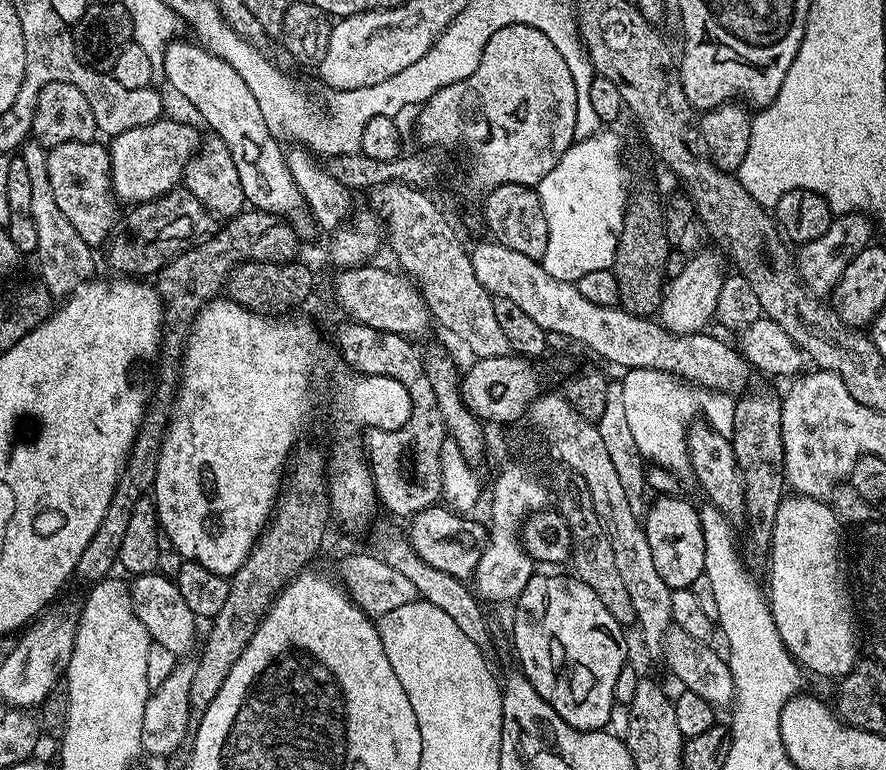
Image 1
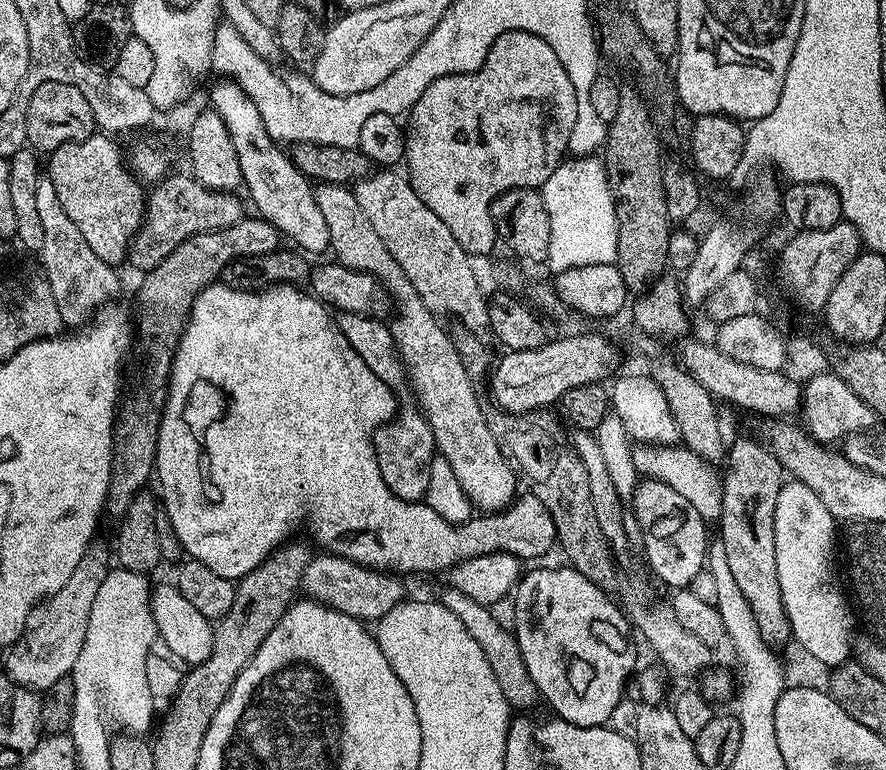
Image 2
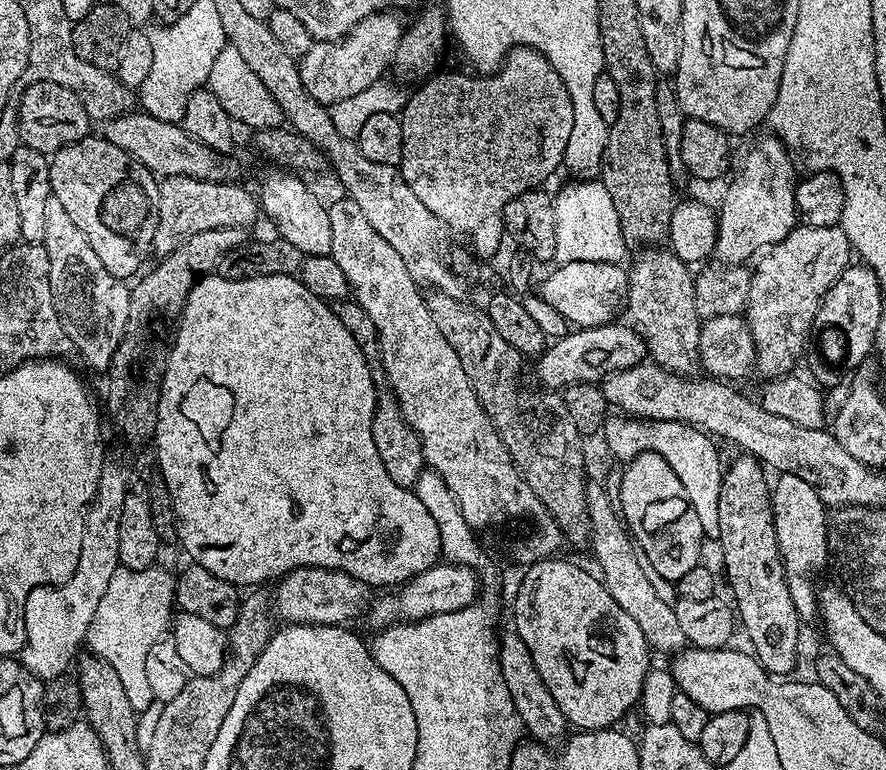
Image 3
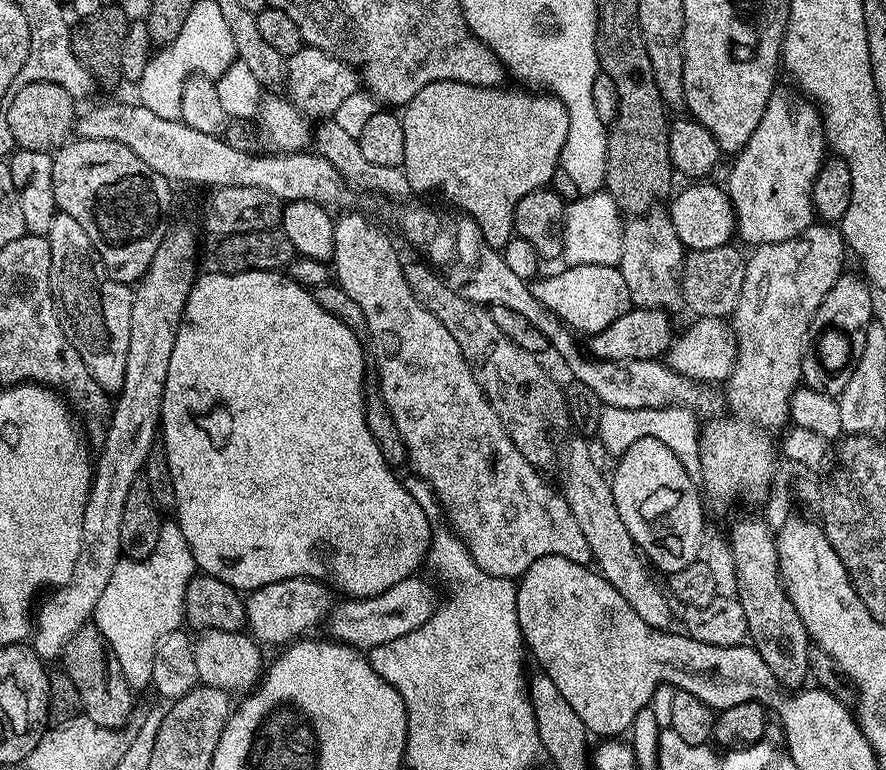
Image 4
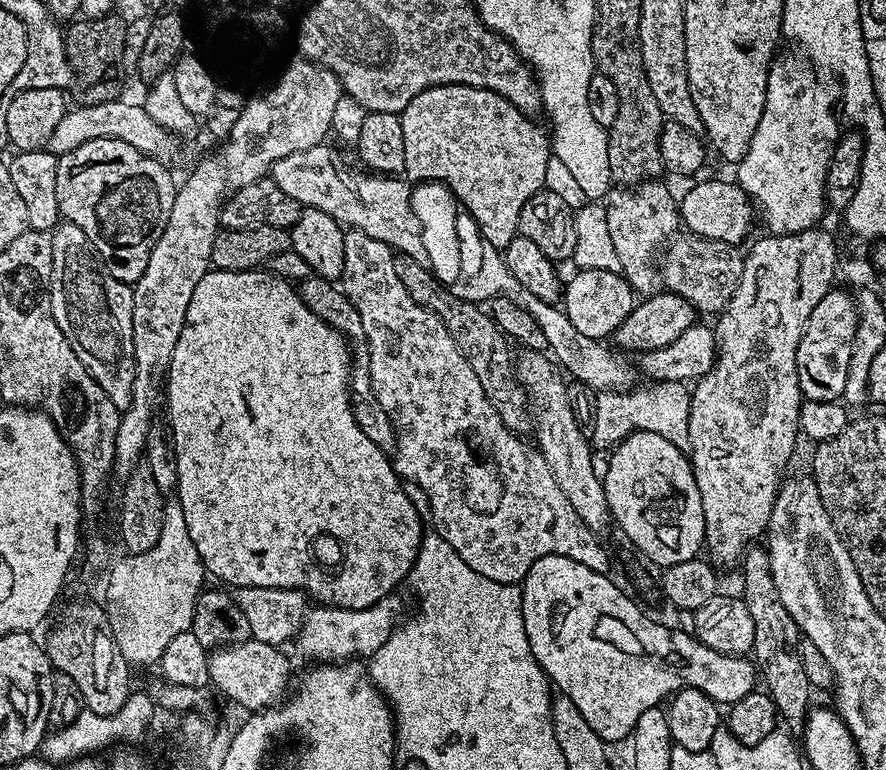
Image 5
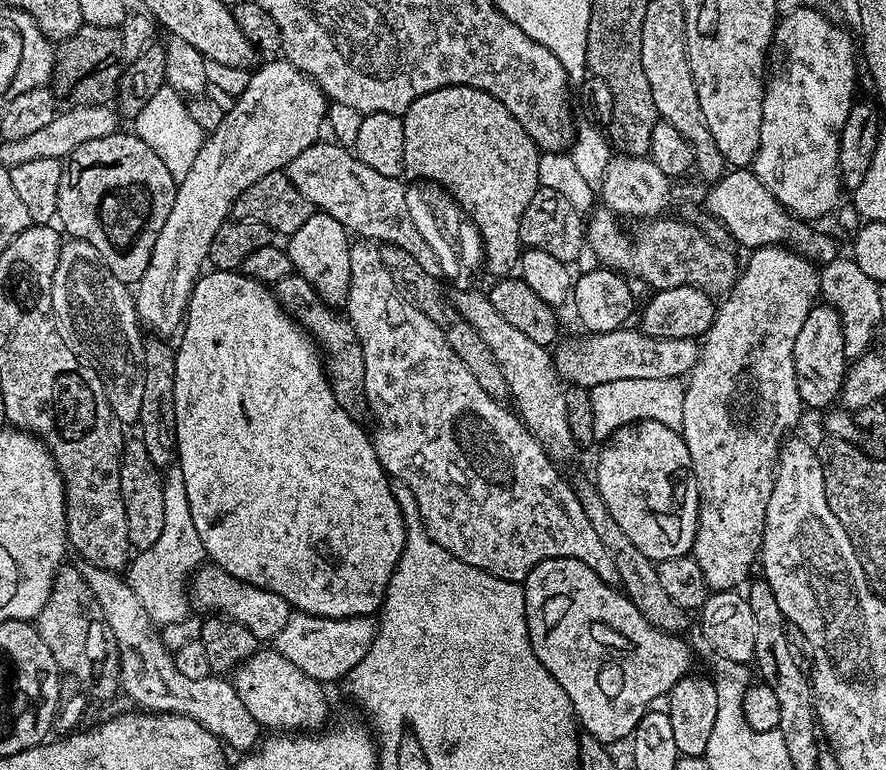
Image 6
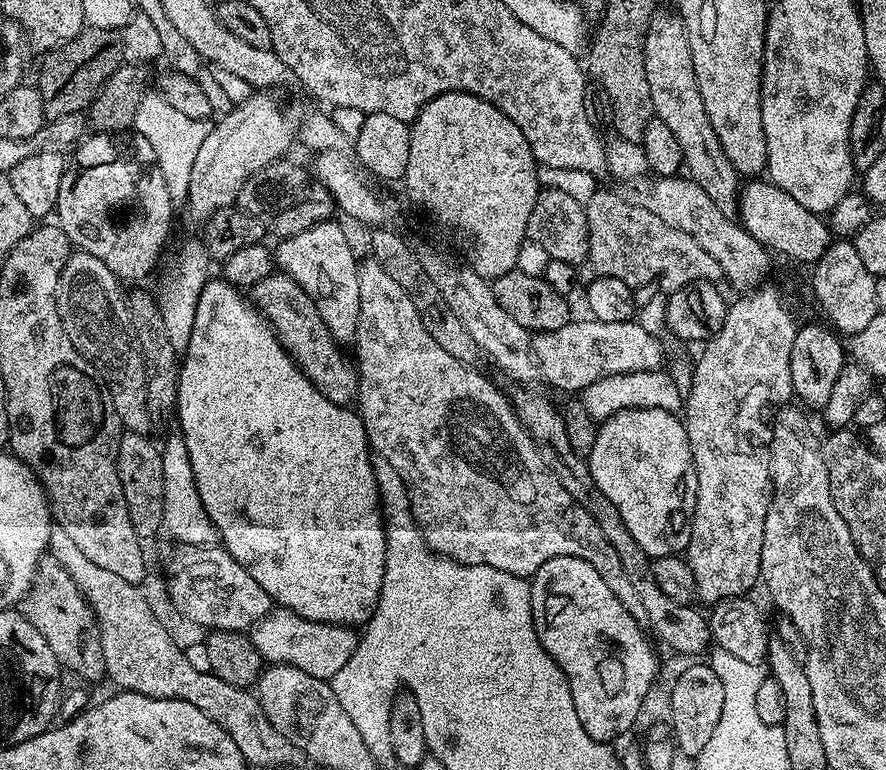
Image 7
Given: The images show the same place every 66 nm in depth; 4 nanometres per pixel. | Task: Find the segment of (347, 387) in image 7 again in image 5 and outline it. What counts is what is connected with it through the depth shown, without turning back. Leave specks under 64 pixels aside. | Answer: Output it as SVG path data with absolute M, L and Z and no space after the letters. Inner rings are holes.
M315 274L299 281L298 291L302 302L306 302L306 306L310 310L314 310L314 314L318 314L318 318L322 318L322 322L326 322L334 330L341 332L348 342L352 353L350 373L352 413L358 426L362 426L362 434L366 434L366 438L370 438L370 442L374 442L374 446L378 446L378 450L389 454L395 453L396 431L386 414L386 410L382 410L382 406L376 401L376 395L370 382L370 346L366 342L366 330L362 330L362 314L358 314L358 310L354 310L354 306L343 287L337 286L331 280L323 280Z

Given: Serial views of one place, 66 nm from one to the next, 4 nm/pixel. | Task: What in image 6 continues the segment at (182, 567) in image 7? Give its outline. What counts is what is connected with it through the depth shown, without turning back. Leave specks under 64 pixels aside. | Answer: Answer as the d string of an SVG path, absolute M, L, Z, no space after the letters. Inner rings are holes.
M213 564L205 565L193 575L188 596L195 611L206 610L205 612L226 616L234 622L242 622L242 626L252 631L260 642L275 641L276 635L282 630L282 626L286 626L294 611L286 598L242 582Z

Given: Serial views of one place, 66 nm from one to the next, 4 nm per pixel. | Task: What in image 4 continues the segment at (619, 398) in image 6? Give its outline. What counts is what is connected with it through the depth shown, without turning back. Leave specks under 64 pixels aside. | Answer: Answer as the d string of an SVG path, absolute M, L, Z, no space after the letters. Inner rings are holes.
M601 407L598 418L598 430L595 439L612 455L618 458L634 446L642 438L654 438L670 450L674 450L674 458L682 462L682 466L693 474L700 471L700 430L701 425L695 413L688 408L639 408L638 410L626 410L625 408Z

